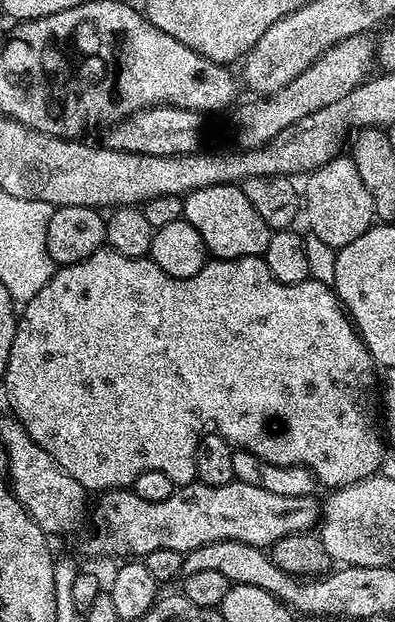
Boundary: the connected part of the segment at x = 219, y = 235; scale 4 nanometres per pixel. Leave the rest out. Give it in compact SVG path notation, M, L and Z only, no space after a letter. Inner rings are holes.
M212 184L212 188L196 188L196 192L182 198L182 217L200 232L200 240L204 240L207 251L215 259L257 258L265 255L268 248L270 225L252 208L241 185Z

